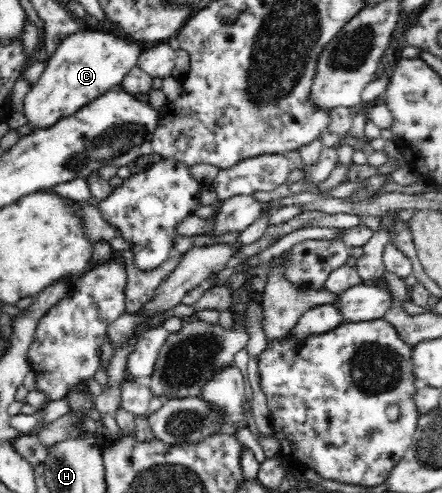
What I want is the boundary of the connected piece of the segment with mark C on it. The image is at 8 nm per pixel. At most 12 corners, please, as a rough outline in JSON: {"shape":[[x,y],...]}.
{"shape":[[82,28],[24,97],[36,132],[121,83],[146,46]]}

